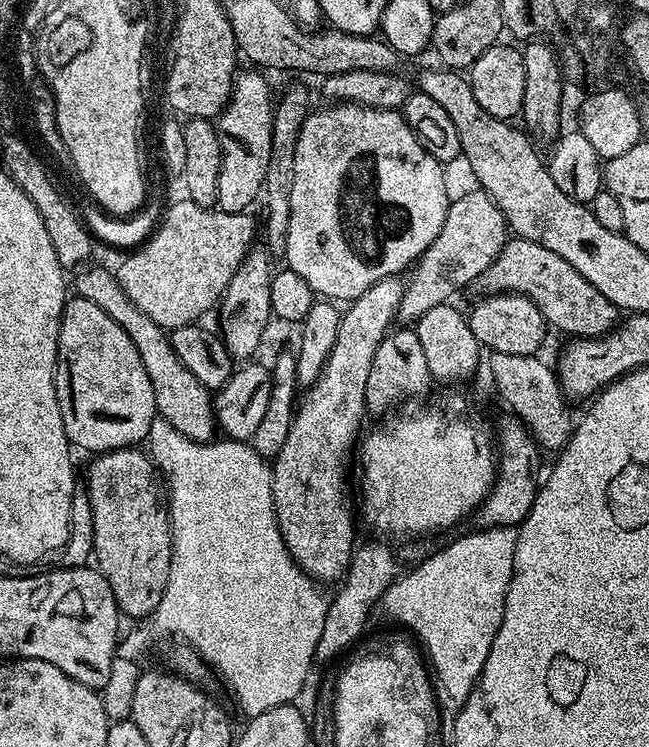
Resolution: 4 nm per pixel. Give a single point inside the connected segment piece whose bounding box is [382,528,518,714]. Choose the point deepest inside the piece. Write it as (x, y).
(453, 602)

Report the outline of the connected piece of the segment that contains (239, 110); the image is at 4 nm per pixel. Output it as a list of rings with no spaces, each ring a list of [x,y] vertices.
[[[256,70],[241,71],[232,85],[232,96],[215,121],[220,139],[220,173],[215,207],[221,212],[248,212],[264,190],[266,166],[270,166],[270,134],[274,95],[268,80]]]

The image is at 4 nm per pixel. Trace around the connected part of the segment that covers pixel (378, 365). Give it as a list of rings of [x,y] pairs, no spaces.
[[[393,327],[388,335],[382,338],[378,350],[374,350],[374,363],[370,365],[370,374],[366,381],[367,411],[391,413],[395,404],[426,395],[428,387],[433,387],[433,384],[430,366],[426,366],[422,342],[418,342],[415,327]]]

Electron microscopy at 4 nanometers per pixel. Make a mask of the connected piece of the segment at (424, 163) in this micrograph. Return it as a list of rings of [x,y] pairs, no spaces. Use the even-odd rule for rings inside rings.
[[[332,102],[328,108],[317,107],[309,111],[304,119],[298,142],[294,146],[294,186],[290,186],[290,230],[286,238],[286,250],[283,259],[288,260],[287,267],[294,274],[298,274],[310,286],[317,297],[329,302],[351,302],[357,300],[374,282],[382,282],[387,276],[400,276],[403,268],[411,269],[415,261],[438,238],[438,230],[442,230],[442,222],[448,213],[450,195],[448,184],[444,181],[445,165],[435,160],[418,142],[414,130],[410,130],[399,111],[390,108],[365,108],[363,104],[349,104],[347,102]]]

